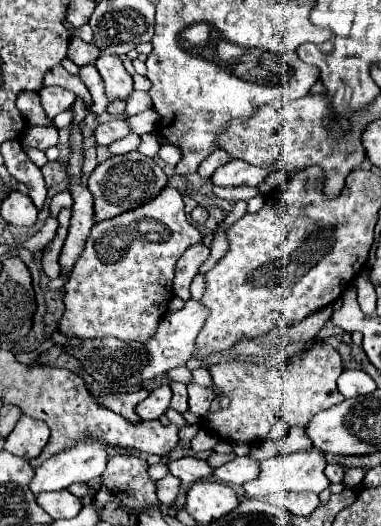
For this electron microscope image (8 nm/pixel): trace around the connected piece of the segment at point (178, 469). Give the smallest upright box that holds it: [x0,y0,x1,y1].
[167,456,213,507]

